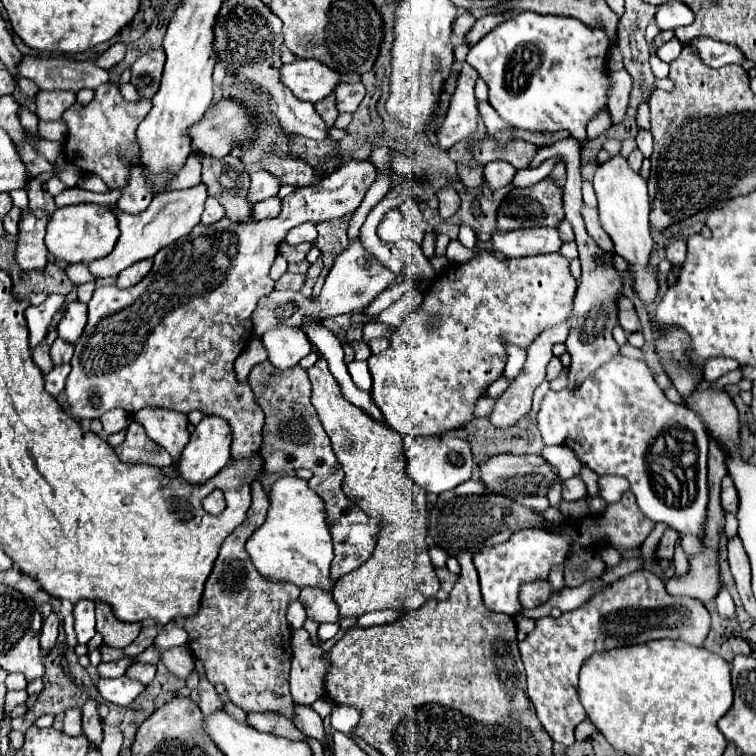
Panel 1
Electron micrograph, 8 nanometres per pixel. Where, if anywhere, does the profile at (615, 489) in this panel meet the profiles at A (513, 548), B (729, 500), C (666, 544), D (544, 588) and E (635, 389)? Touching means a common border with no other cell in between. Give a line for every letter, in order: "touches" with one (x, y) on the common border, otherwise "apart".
A: touches (620, 498)
B: apart
C: apart
D: apart
E: touches (620, 476)

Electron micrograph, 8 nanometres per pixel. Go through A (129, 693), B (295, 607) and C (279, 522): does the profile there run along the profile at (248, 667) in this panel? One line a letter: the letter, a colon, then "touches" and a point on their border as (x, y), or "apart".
A: apart
B: touches (286, 614)
C: touches (250, 555)

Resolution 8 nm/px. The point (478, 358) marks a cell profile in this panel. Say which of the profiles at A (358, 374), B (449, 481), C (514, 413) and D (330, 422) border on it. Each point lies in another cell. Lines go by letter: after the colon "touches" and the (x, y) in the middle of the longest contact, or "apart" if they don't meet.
A: touches (370, 374)
B: touches (443, 433)
C: touches (540, 334)
D: touches (392, 428)

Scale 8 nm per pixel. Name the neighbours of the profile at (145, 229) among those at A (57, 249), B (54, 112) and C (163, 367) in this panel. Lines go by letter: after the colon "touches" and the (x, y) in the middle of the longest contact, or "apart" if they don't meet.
A: touches (114, 245)
B: apart
C: touches (177, 240)

